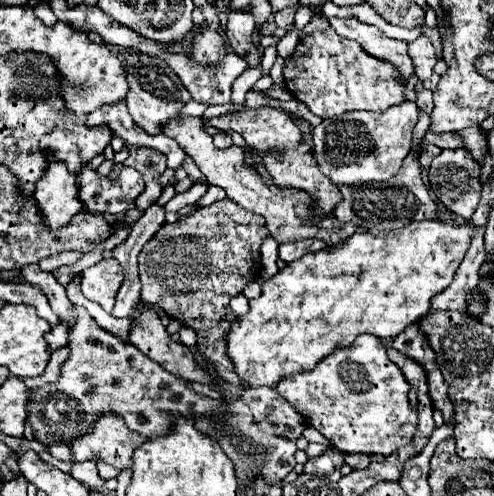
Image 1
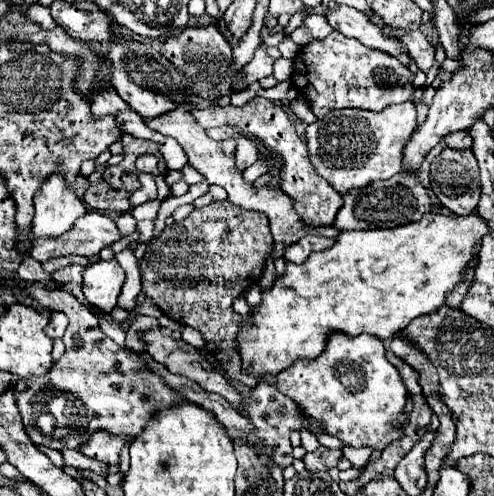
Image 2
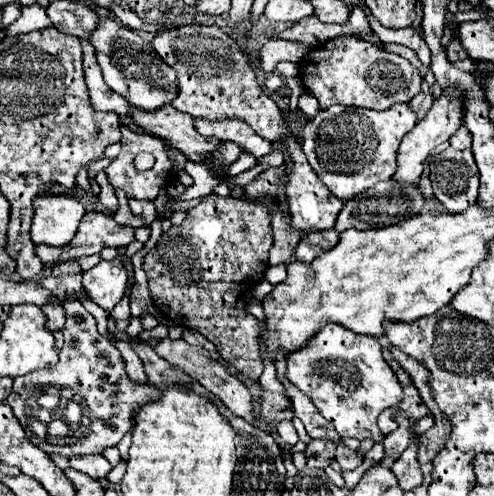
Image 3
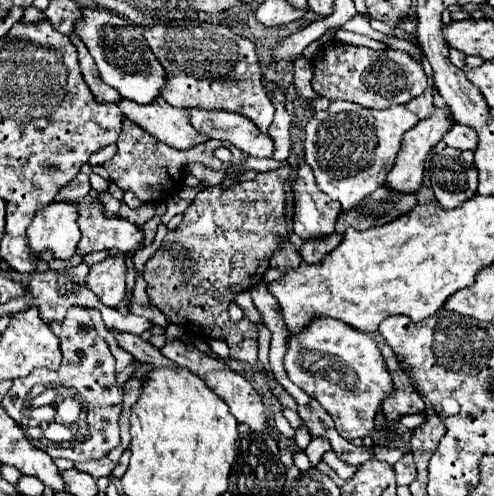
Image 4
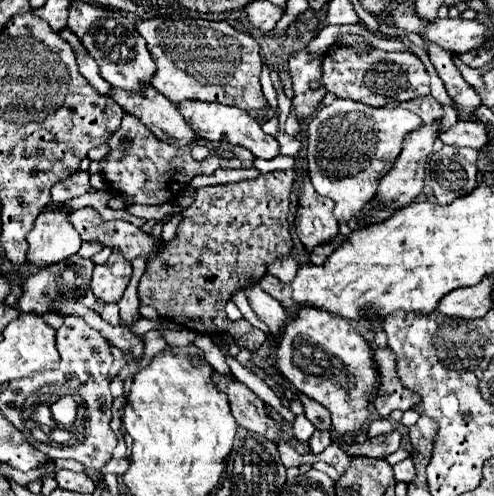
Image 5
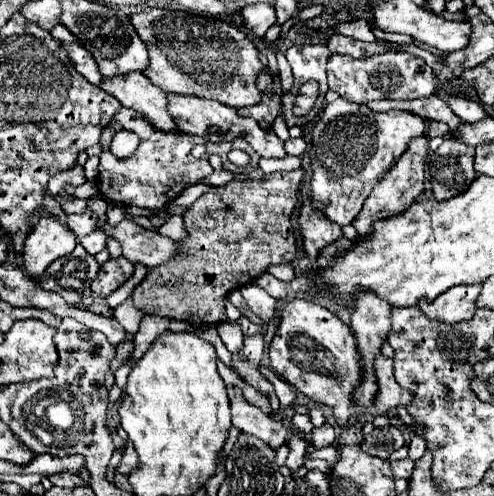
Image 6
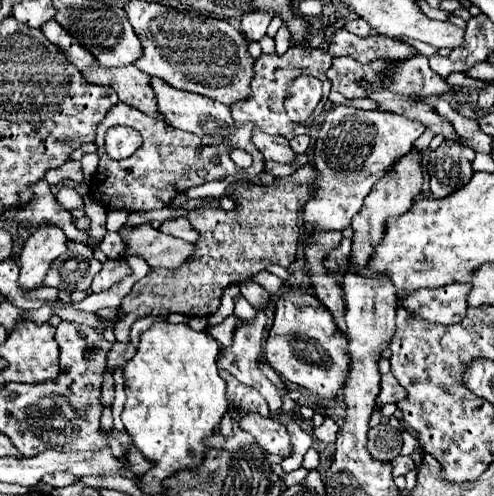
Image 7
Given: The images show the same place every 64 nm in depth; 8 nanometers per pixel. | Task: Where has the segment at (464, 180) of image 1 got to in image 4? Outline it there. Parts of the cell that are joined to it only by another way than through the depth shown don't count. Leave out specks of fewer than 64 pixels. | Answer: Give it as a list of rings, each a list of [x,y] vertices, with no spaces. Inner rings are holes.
[[[444,148],[432,156],[430,182],[436,200],[444,208],[460,208],[476,194],[478,172],[474,166],[474,154],[470,150]]]

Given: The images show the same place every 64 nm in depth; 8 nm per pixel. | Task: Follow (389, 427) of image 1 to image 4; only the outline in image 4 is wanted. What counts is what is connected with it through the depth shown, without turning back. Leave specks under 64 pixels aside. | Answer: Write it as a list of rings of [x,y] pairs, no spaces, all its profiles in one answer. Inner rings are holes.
[[[320,318],[310,322],[298,336],[292,336],[286,342],[286,356],[284,356],[284,368],[288,372],[288,378],[302,388],[310,398],[314,398],[336,422],[336,430],[342,438],[366,438],[376,432],[374,416],[380,410],[384,398],[388,398],[394,390],[392,378],[388,374],[388,368],[384,364],[384,358],[378,350],[378,344],[364,332],[350,328],[348,324],[332,318]]]

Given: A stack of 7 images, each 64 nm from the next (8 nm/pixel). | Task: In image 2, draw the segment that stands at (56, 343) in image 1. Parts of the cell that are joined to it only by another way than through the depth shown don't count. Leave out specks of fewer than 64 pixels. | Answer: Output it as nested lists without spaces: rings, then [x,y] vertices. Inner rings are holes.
[[[52,312],[50,324],[46,326],[48,338],[52,338],[52,340],[62,338],[62,336],[64,336],[64,330],[66,330],[66,324],[68,324],[68,318],[66,318],[62,312]]]

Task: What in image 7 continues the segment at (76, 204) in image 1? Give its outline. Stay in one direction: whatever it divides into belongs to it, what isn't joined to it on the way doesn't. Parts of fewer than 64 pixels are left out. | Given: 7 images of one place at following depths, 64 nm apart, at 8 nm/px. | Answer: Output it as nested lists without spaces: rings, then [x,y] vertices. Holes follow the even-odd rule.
[[[52,224],[36,228],[24,242],[20,256],[20,286],[36,288],[42,284],[52,262],[68,250],[68,238]]]

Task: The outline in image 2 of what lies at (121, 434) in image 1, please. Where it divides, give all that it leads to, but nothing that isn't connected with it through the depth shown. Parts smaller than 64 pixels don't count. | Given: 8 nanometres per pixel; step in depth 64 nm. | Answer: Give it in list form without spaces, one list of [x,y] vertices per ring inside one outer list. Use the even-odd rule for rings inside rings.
[[[94,432],[92,440],[88,440],[80,452],[104,464],[120,464],[120,450],[122,446],[132,444],[132,440],[132,436],[106,436],[106,432]]]

